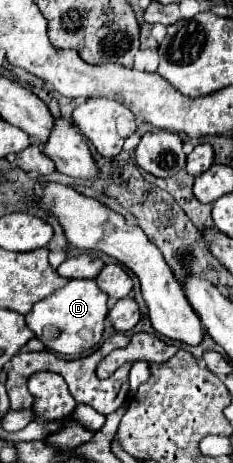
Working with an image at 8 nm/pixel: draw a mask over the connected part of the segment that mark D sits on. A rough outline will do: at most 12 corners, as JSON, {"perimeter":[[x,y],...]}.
{"perimeter":[[70,279],[26,315],[60,355],[92,349],[108,295],[94,279]]}

